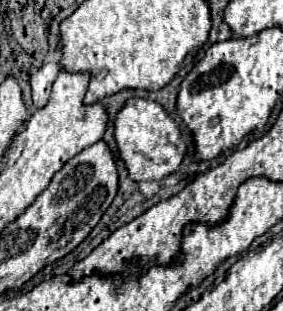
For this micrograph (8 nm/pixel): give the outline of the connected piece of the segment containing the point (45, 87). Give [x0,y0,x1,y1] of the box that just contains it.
[31,61,59,108]

